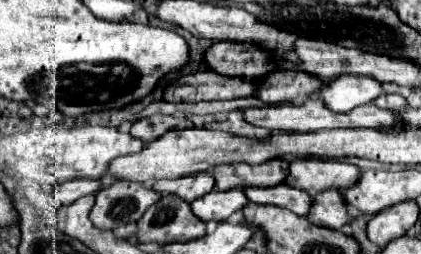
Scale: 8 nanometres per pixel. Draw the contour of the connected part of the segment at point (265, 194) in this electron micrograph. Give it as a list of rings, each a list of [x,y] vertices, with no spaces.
[[[285,183],[273,187],[245,187],[243,193],[251,203],[259,205],[275,205],[289,209],[297,215],[307,215],[307,207],[311,207],[311,195],[299,191],[295,187],[287,187]]]

